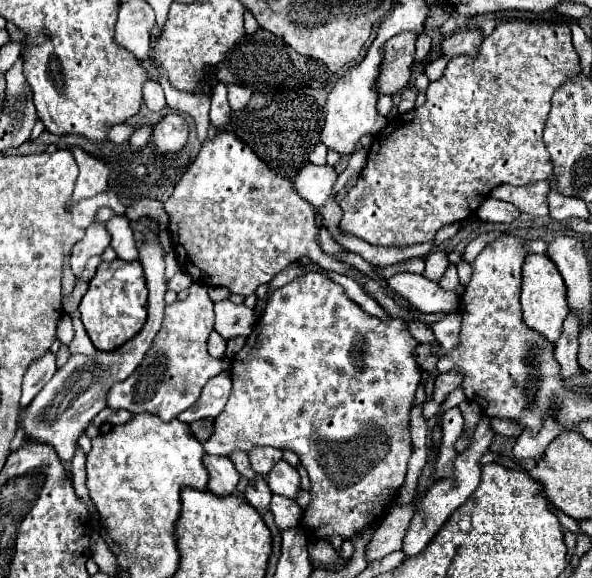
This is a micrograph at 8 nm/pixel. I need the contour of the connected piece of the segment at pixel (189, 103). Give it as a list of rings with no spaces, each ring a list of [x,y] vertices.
[[[151,63],[159,75],[159,83],[165,91],[167,97],[167,105],[179,111],[189,113],[195,123],[197,123],[197,137],[201,143],[205,143],[208,137],[209,129],[209,97],[207,95],[193,95],[193,93],[185,93],[185,91],[175,91],[175,87],[171,87],[167,83],[167,75],[163,75],[163,69],[159,67],[159,63]]]

